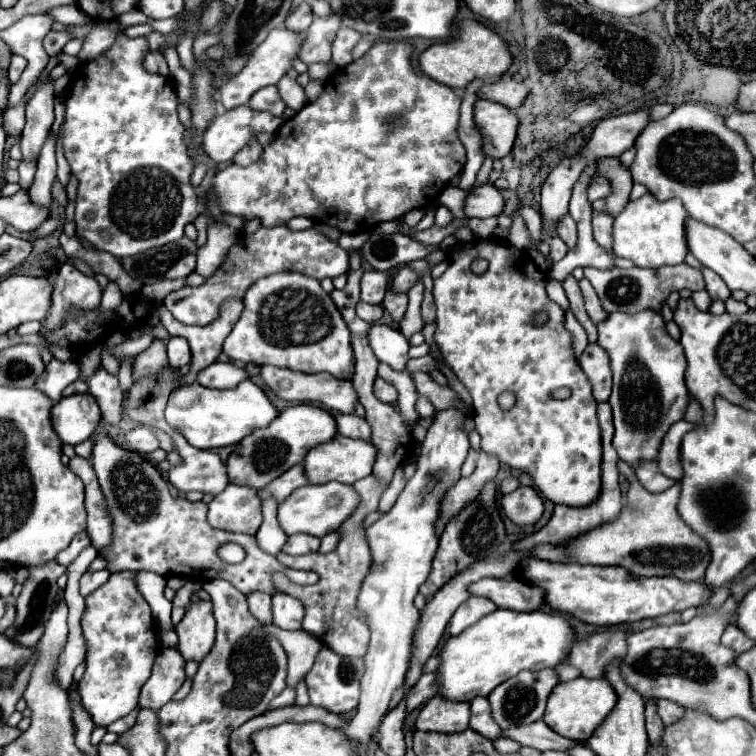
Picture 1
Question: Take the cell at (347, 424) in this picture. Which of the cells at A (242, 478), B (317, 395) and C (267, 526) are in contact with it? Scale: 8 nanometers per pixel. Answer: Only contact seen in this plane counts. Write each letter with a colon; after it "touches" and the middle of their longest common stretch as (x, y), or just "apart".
A: touches (336, 423)
B: touches (344, 413)
C: apart

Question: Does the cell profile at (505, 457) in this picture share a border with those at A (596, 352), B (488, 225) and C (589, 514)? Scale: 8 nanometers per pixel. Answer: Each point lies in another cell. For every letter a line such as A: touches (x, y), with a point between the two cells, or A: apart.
A: touches (588, 378)
B: touches (482, 238)
C: touches (600, 466)

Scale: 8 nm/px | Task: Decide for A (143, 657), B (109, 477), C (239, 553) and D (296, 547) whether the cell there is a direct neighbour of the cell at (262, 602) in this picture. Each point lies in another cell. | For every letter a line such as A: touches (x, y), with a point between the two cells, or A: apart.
A: apart
B: touches (259, 589)
C: apart
D: apart

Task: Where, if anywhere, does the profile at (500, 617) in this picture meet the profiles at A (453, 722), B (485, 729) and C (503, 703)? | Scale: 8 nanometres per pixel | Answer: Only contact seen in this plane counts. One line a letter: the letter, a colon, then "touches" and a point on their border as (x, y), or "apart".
A: touches (452, 699)
B: touches (477, 695)
C: touches (516, 675)

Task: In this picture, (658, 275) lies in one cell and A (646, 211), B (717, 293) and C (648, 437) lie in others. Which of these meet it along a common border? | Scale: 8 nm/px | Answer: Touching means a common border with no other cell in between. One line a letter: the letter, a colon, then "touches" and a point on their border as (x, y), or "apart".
A: touches (659, 267)
B: touches (703, 277)
C: touches (634, 312)

